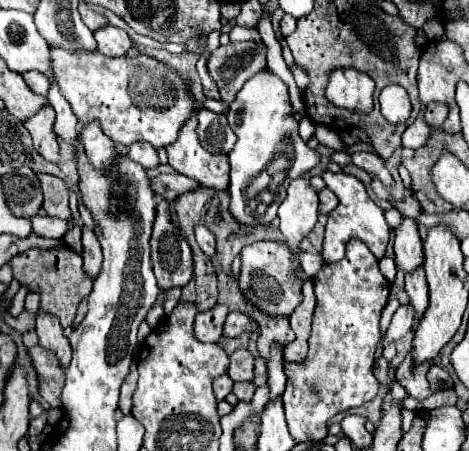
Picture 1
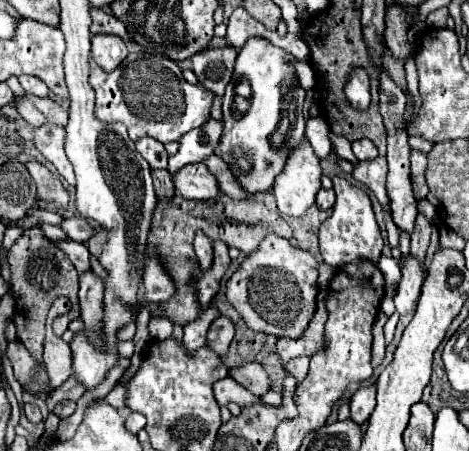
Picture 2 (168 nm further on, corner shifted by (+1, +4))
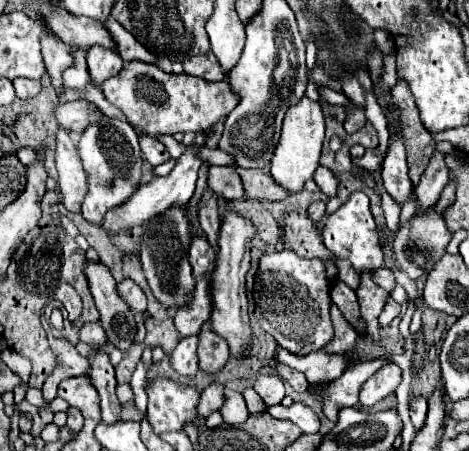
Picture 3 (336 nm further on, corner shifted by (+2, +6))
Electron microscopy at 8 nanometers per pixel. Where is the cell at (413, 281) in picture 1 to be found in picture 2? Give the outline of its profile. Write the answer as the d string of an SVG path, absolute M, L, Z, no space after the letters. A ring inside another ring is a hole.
M418 214L416 226L412 230L412 248L410 248L410 252L416 254L420 258L420 262L424 262L426 248L428 248L428 242L430 242L430 234L432 234L432 224L428 222L428 218L424 214Z

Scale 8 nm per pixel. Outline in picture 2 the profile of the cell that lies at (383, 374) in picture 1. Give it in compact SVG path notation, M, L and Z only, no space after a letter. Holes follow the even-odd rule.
M380 310L380 312L378 312L378 318L376 318L374 326L372 326L372 334L374 334L374 344L372 344L372 366L374 366L374 368L376 368L376 366L382 362L382 358L384 358L384 348L386 348L386 344L384 344L383 327L386 320L388 320L386 314Z

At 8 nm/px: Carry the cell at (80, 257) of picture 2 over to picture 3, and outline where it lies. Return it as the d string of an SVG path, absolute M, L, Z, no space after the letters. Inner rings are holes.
M87 260L83 274L89 282L89 290L95 298L97 310L101 314L101 326L107 332L107 340L119 350L129 350L137 334L135 314L129 310L125 300L117 294L117 282L103 262Z

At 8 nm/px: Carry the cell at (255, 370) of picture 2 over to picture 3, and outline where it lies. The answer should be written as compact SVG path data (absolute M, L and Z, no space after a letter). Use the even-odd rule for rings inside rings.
M259 374L255 380L255 390L267 406L279 404L285 396L285 386L283 386L281 378L275 374Z

